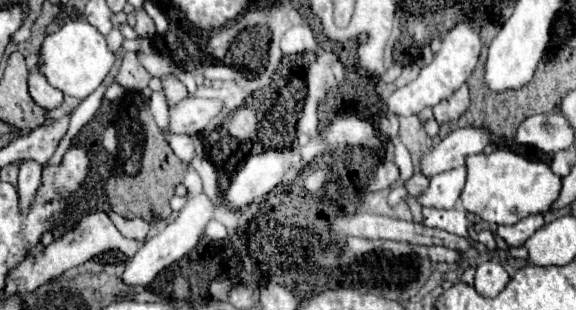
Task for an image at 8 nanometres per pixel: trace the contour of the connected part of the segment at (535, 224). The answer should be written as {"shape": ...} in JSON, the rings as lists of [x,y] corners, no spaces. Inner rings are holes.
{"shape":[[[530,214],[522,218],[518,224],[512,226],[498,226],[494,230],[496,236],[500,236],[508,246],[520,246],[524,240],[528,240],[538,228],[544,226],[542,214]]]}

